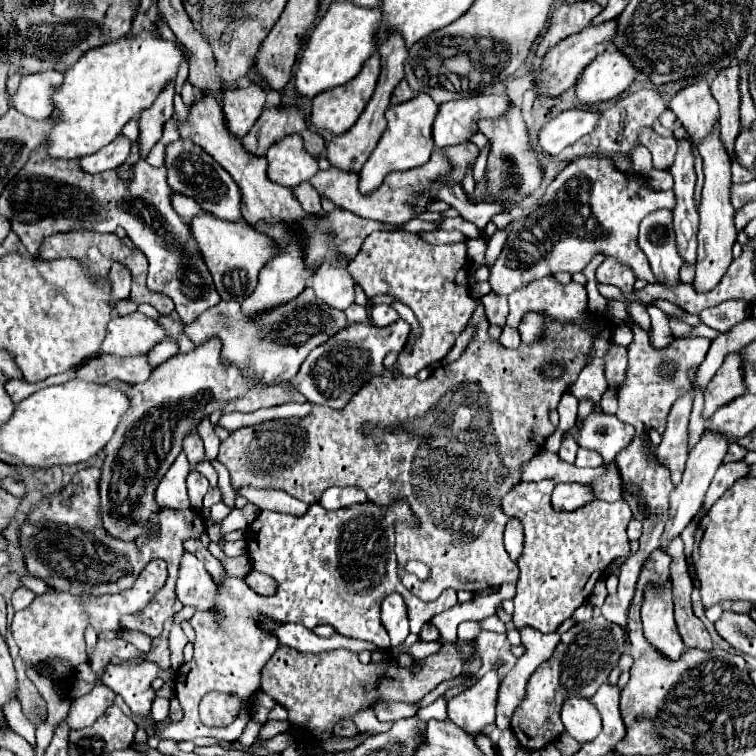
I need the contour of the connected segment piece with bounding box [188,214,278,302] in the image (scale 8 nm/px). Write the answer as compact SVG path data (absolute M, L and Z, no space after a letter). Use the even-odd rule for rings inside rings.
M200 214L188 222L188 228L200 248L200 254L204 256L204 262L208 264L208 270L214 278L214 286L222 300L240 302L244 300L244 296L250 296L256 288L258 270L278 252L277 246L269 237L256 232L244 220L226 222L212 214Z

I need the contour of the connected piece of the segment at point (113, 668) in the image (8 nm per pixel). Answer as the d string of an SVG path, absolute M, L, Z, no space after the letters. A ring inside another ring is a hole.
M120 662L120 664L106 664L104 674L100 680L112 688L118 696L124 698L124 702L130 706L132 714L148 718L152 702L154 702L154 689L152 680L164 679L164 682L173 680L172 668L158 668L152 662Z

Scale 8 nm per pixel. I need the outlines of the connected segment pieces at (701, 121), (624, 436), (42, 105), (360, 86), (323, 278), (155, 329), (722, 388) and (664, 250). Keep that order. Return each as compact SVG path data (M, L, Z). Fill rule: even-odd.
M706 80L680 90L670 100L670 108L678 114L692 140L704 140L718 124L718 104L712 98Z
M590 414L582 420L576 442L580 448L596 450L606 462L612 462L614 456L630 444L634 438L634 428L620 422L610 414Z
M36 72L26 74L14 96L8 98L10 106L34 120L46 120L52 112L52 92L62 84L60 72Z
M374 52L366 62L364 62L364 68L360 70L360 74L350 80L348 84L342 84L342 86L336 86L328 92L322 92L320 96L316 96L312 100L312 112L310 112L310 124L312 128L316 128L318 132L322 130L328 130L330 134L338 136L338 134L344 134L346 130L350 130L354 126L354 122L358 120L358 116L362 114L364 106L368 104L368 100L372 98L372 92L376 88L376 80L378 80L378 74L380 74L380 54Z
M324 264L312 276L310 286L314 288L316 296L324 300L328 306L346 310L354 302L354 278L344 268L332 268L332 264Z
M134 312L130 316L114 316L108 322L108 332L100 346L100 352L116 356L138 356L146 354L164 338L164 326L152 322L140 312Z
M736 352L724 358L724 364L718 368L716 376L708 382L708 388L704 390L702 418L710 418L720 406L744 394L740 364L742 364L742 358Z
M656 210L648 214L640 222L638 244L642 252L648 256L650 266L658 282L678 284L678 270L682 268L684 260L676 250L674 228L672 228L672 212L670 210Z

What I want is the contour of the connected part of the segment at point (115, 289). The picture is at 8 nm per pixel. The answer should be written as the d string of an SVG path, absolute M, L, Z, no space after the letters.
M114 264L110 268L110 292L112 292L112 298L114 300L126 300L130 296L130 272L122 266L122 264Z

